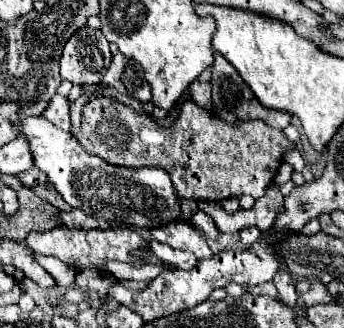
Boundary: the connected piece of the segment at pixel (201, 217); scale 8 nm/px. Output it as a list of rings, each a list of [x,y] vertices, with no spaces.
[[[198,210],[198,212],[190,218],[190,222],[192,222],[192,224],[196,224],[196,226],[198,226],[198,230],[200,230],[204,236],[212,236],[212,240],[216,240],[216,238],[218,238],[218,228],[216,228],[216,224],[214,224],[212,216],[208,216],[206,212]]]

